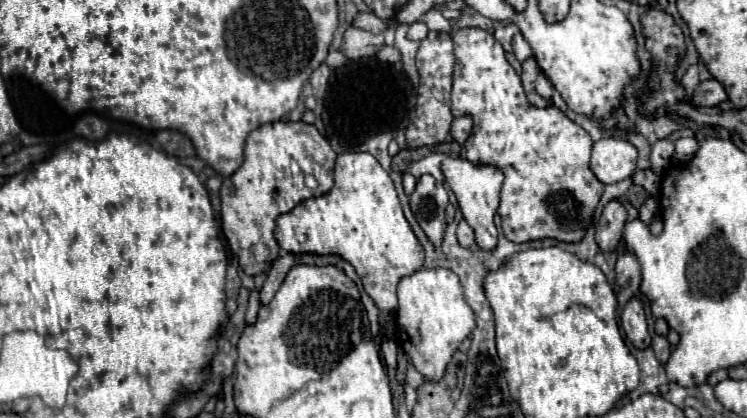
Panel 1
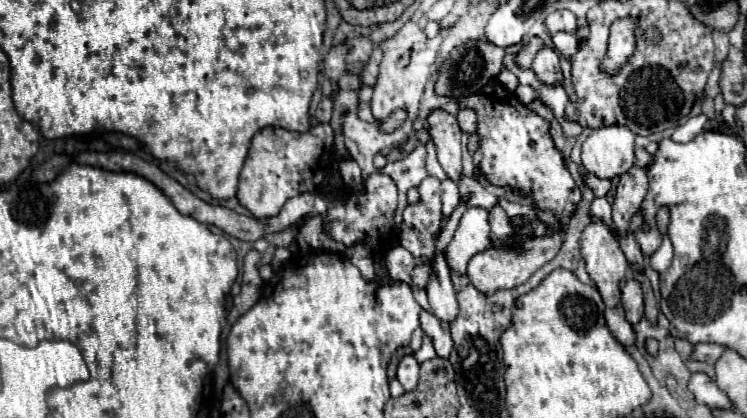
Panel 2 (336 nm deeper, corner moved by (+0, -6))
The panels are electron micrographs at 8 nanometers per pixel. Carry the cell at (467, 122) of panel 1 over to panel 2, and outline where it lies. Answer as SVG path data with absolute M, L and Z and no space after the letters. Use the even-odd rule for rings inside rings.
M462 109L458 113L458 123L464 133L474 133L476 131L476 113L472 109Z

